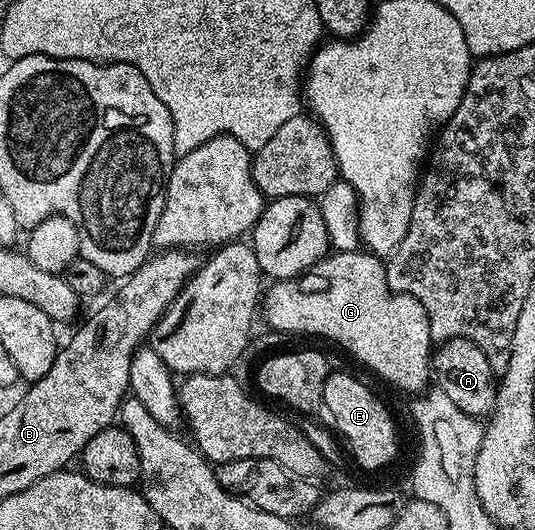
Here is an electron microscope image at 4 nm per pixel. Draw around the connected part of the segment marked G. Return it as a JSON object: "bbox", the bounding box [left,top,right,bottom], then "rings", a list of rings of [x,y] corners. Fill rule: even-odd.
{"bbox":[260,251,432,395],"rings":[[[369,251],[353,253],[331,252],[306,270],[301,277],[274,281],[260,301],[260,317],[278,333],[311,333],[327,337],[342,349],[347,349],[362,365],[367,365],[378,377],[383,377],[398,389],[418,395],[432,381],[432,338],[428,315],[420,299],[407,293],[394,293],[386,282],[385,264]]]}

